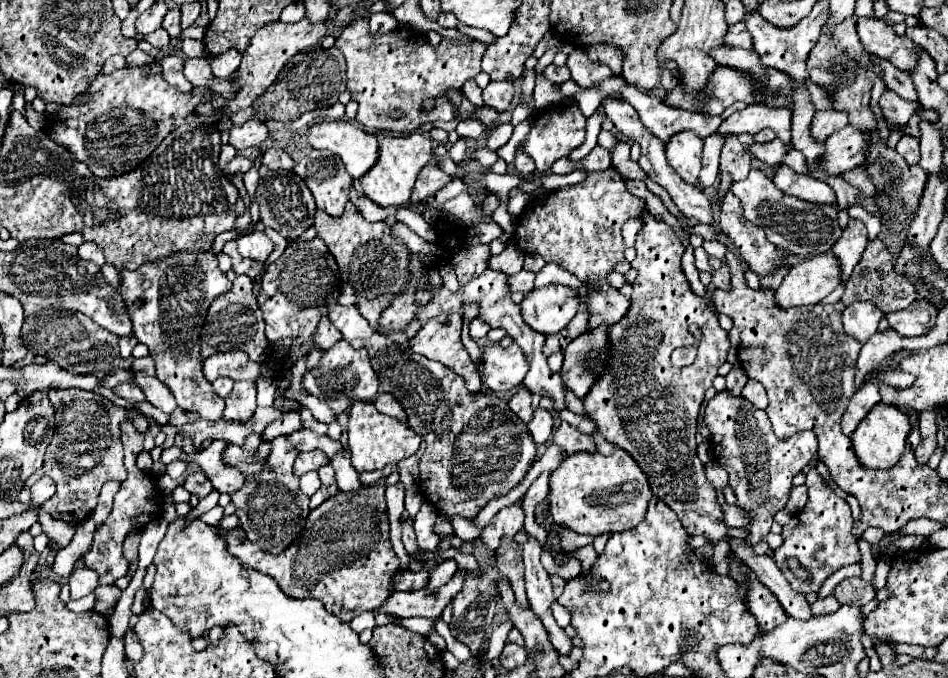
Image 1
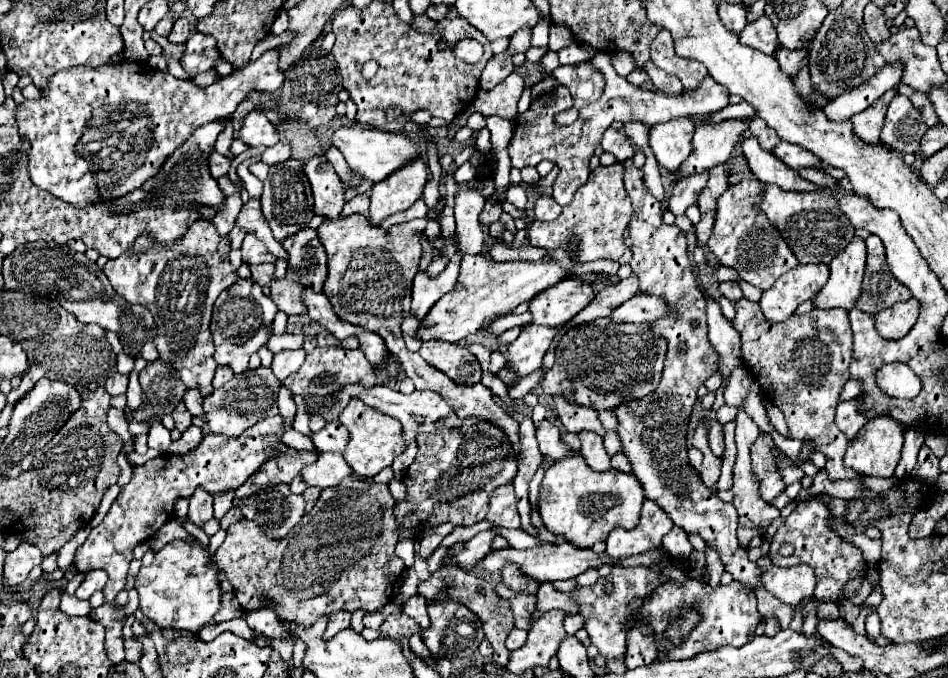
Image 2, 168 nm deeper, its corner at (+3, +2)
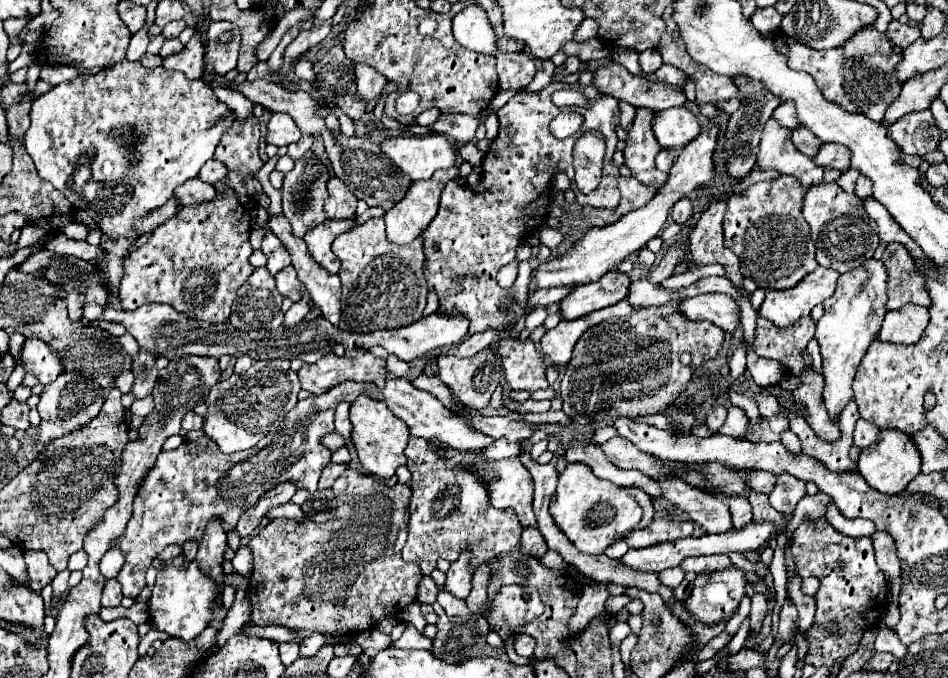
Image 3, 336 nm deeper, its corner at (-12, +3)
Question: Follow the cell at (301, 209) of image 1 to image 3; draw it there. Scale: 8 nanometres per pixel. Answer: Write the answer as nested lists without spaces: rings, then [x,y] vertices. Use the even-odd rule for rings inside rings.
[[[311,149],[285,175],[285,183],[283,183],[283,189],[281,189],[281,193],[283,193],[283,215],[289,219],[295,237],[305,237],[307,231],[311,231],[315,225],[319,225],[327,219],[327,213],[323,211],[323,203],[329,197],[327,195],[327,181],[329,181],[329,171]]]

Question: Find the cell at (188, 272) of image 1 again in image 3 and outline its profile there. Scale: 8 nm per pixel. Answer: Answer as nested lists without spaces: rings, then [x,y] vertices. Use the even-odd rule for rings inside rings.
[[[249,115],[245,121],[233,121],[217,145],[215,159],[225,163],[225,181],[215,183],[215,197],[197,207],[181,207],[165,225],[157,227],[151,239],[125,259],[119,297],[125,311],[135,311],[149,303],[171,305],[197,321],[221,323],[229,319],[237,289],[249,279],[253,267],[249,255],[253,247],[249,233],[257,201],[247,193],[245,179],[255,177],[263,167],[259,157],[259,121]]]

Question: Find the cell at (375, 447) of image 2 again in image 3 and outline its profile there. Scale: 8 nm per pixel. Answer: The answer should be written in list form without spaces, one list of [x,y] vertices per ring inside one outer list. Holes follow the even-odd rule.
[[[361,395],[359,399],[355,399],[351,403],[351,413],[349,419],[353,423],[353,431],[351,431],[351,441],[355,445],[359,463],[365,471],[369,471],[375,477],[381,479],[389,479],[395,475],[395,469],[399,465],[405,465],[405,445],[409,441],[409,427],[405,425],[405,421],[401,421],[399,417],[395,417],[389,407],[383,401],[375,401],[369,399],[367,395]]]

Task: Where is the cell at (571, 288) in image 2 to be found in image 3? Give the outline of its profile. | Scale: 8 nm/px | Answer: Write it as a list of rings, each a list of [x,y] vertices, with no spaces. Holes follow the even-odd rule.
[[[611,271],[607,277],[601,277],[599,281],[591,285],[579,285],[575,287],[563,301],[561,301],[561,315],[563,319],[579,319],[587,313],[593,313],[597,309],[615,305],[627,297],[629,291],[629,275]]]

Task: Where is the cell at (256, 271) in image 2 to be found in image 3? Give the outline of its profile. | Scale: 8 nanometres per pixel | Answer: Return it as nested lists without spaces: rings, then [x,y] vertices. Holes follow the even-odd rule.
[[[289,265],[289,267],[285,267],[283,271],[279,271],[277,275],[275,275],[275,279],[277,279],[277,291],[283,295],[283,297],[287,297],[287,299],[291,299],[293,303],[297,303],[299,299],[301,299],[301,283],[299,283],[299,279],[297,279],[297,273],[295,273],[295,267],[293,265]]]

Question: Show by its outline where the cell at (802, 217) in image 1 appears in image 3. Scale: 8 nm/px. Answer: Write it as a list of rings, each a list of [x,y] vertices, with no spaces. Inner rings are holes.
[[[835,183],[813,185],[807,191],[803,201],[803,217],[811,227],[811,235],[817,247],[817,263],[823,267],[833,267],[839,273],[863,265],[863,261],[873,257],[881,243],[877,223],[869,221],[863,201],[855,193],[845,193]]]

